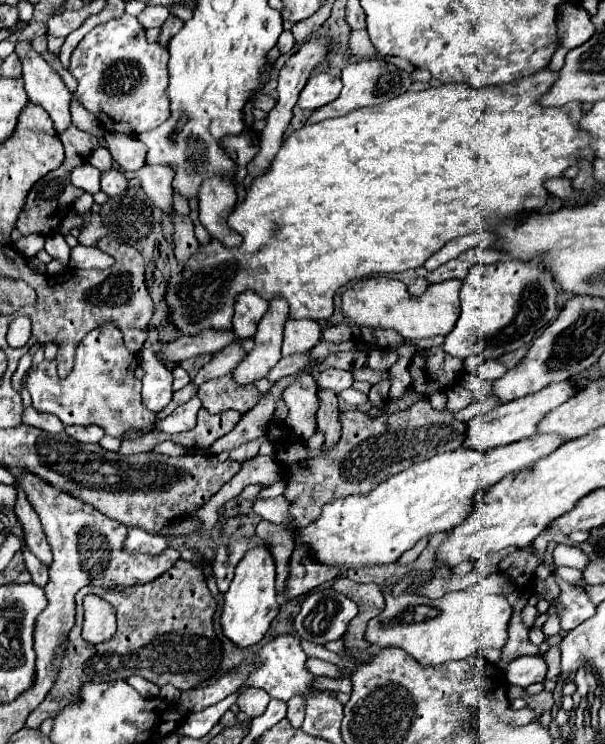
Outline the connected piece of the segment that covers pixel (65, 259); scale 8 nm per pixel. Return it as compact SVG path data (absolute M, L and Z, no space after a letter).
M50 233L50 235L46 237L44 249L46 249L46 253L48 253L52 259L56 259L56 261L60 261L64 267L68 267L68 263L70 263L70 247L68 247L68 243L66 243L66 239L64 239L62 233Z

